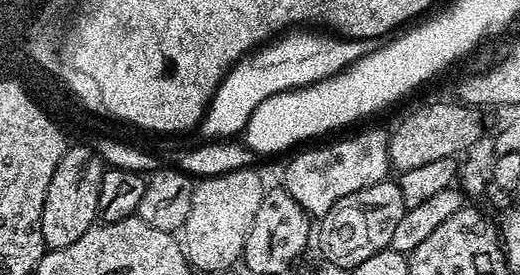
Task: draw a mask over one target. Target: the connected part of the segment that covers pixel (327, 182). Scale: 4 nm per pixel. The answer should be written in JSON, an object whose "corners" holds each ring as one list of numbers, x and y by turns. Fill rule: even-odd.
{"corners":[[367,129,364,133,355,133,344,141,335,141,332,145,323,145,320,149,307,149,299,153,291,162,284,164,284,181,282,188,286,189,289,195,296,200,307,214,322,215,333,207,345,195,353,195,353,191,361,191,361,187,369,187,378,181,386,181,391,169,389,159,389,147,387,146,388,134,382,133,379,129]]}

